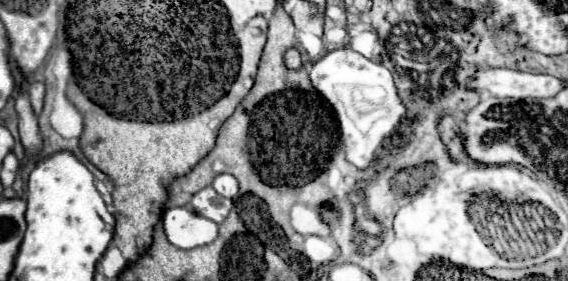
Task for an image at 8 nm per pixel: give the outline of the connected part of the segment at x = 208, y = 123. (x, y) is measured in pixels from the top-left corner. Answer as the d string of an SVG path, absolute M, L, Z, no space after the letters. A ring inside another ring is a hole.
M253 17L245 29L237 35L241 47L241 67L235 83L213 107L205 109L195 117L185 117L173 123L149 123L149 121L125 121L111 117L105 109L91 103L89 99L79 101L79 109L85 117L85 129L81 135L81 149L85 157L107 173L115 185L115 235L113 245L121 249L127 263L135 263L145 255L153 243L153 227L161 221L161 213L169 199L167 186L177 177L187 175L213 147L219 127L233 115L235 107L249 93L255 83L259 57L267 41L267 19ZM91 141L97 141L97 147L91 147Z

